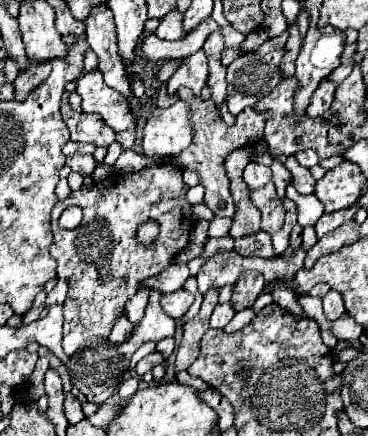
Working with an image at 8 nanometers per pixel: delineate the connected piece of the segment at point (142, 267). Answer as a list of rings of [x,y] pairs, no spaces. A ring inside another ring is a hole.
[[[165,163],[165,165],[145,167],[137,173],[109,175],[107,179],[89,187],[89,191],[87,189],[71,191],[71,195],[65,201],[59,201],[53,207],[51,211],[51,229],[53,229],[51,255],[57,261],[57,277],[65,279],[69,285],[67,299],[63,303],[63,317],[65,317],[63,349],[67,355],[73,355],[83,345],[83,341],[87,341],[89,337],[107,339],[117,317],[125,313],[125,303],[137,293],[141,279],[147,279],[149,275],[159,275],[171,263],[171,259],[189,243],[189,231],[191,231],[193,219],[191,219],[191,205],[185,201],[185,191],[187,191],[187,185],[181,179],[181,167],[173,163]],[[71,205],[79,205],[83,209],[83,221],[75,229],[59,229],[57,227],[59,215]],[[147,219],[159,221],[161,233],[155,243],[151,243],[149,247],[143,247],[135,241],[135,229]]]

